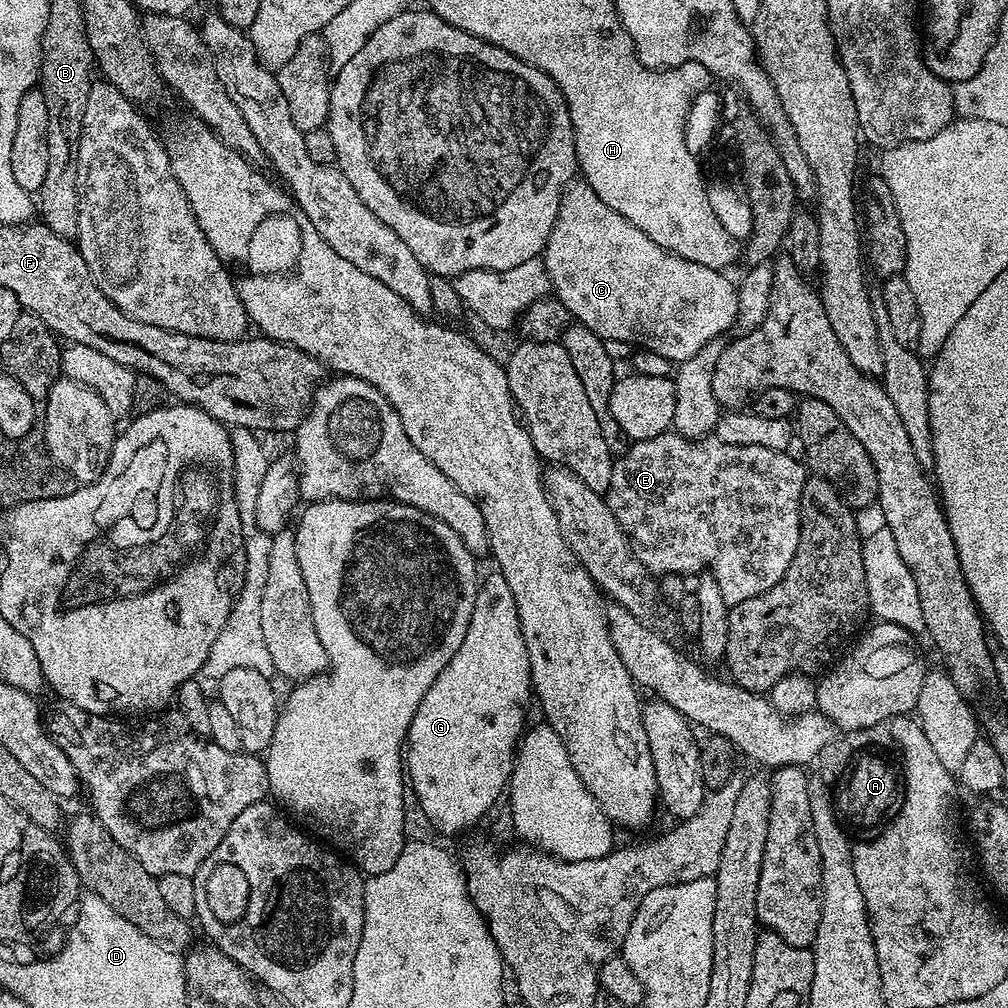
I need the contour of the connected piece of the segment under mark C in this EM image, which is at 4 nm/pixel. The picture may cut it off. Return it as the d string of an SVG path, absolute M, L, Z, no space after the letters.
M573 182L565 187L558 206L558 218L554 222L554 230L550 230L550 238L544 247L542 259L545 270L548 271L551 291L554 293L555 299L564 303L564 308L568 311L569 317L573 321L585 324L590 330L594 330L594 334L598 334L601 340L611 342L613 345L615 345L614 343L636 344L632 346L637 349L645 348L654 354L662 354L662 358L679 362L694 358L698 354L698 350L702 350L702 346L719 341L721 339L719 336L723 332L730 331L736 324L738 288L734 280L732 284L728 274L725 274L719 268L707 268L696 262L690 262L681 256L676 256L672 252L667 252L665 248L658 246L653 240L646 238L646 234L642 234L642 230L638 230L638 226L626 222L626 218L622 218L622 214L618 214L618 210L606 206L606 202L602 202L602 198L598 198L598 194L594 194L594 190L589 184Z

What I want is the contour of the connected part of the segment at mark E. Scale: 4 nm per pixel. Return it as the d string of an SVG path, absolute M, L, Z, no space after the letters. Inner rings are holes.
M669 430L658 434L656 438L646 438L629 443L628 447L613 459L606 501L614 518L617 519L618 526L624 532L633 555L648 573L655 574L657 577L688 578L691 577L691 572L700 574L705 570L711 570L718 582L718 590L722 590L722 598L731 606L738 602L746 602L746 598L754 598L770 590L770 586L774 586L782 578L782 574L786 574L790 566L790 558L794 558L794 550L798 550L800 499L802 498L802 486L806 486L809 475L809 469L801 461L790 458L790 454L785 452L766 450L766 446L730 446L715 438L687 440L685 436Z

